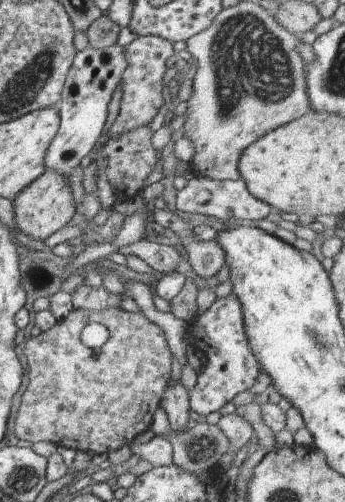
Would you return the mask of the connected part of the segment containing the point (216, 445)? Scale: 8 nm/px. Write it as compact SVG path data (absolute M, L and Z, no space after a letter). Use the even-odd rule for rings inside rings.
M161 407L158 408L154 415L150 430L156 436L163 436L172 445L173 463L188 472L198 473L215 468L217 465L220 465L220 459L226 457L227 449L229 448L226 435L222 433L217 425L209 425L206 422L196 425L193 429L187 428L180 432L172 430L168 416Z

